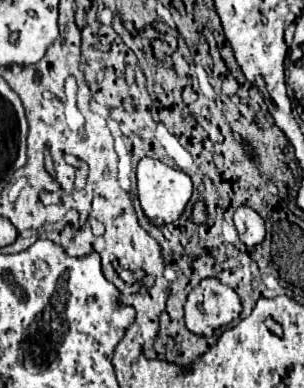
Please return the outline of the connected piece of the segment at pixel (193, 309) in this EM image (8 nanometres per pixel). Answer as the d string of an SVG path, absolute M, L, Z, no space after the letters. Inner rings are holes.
M204 278L188 294L184 316L188 330L210 336L218 326L226 326L238 318L240 310L240 298L232 288L224 286L218 278Z

